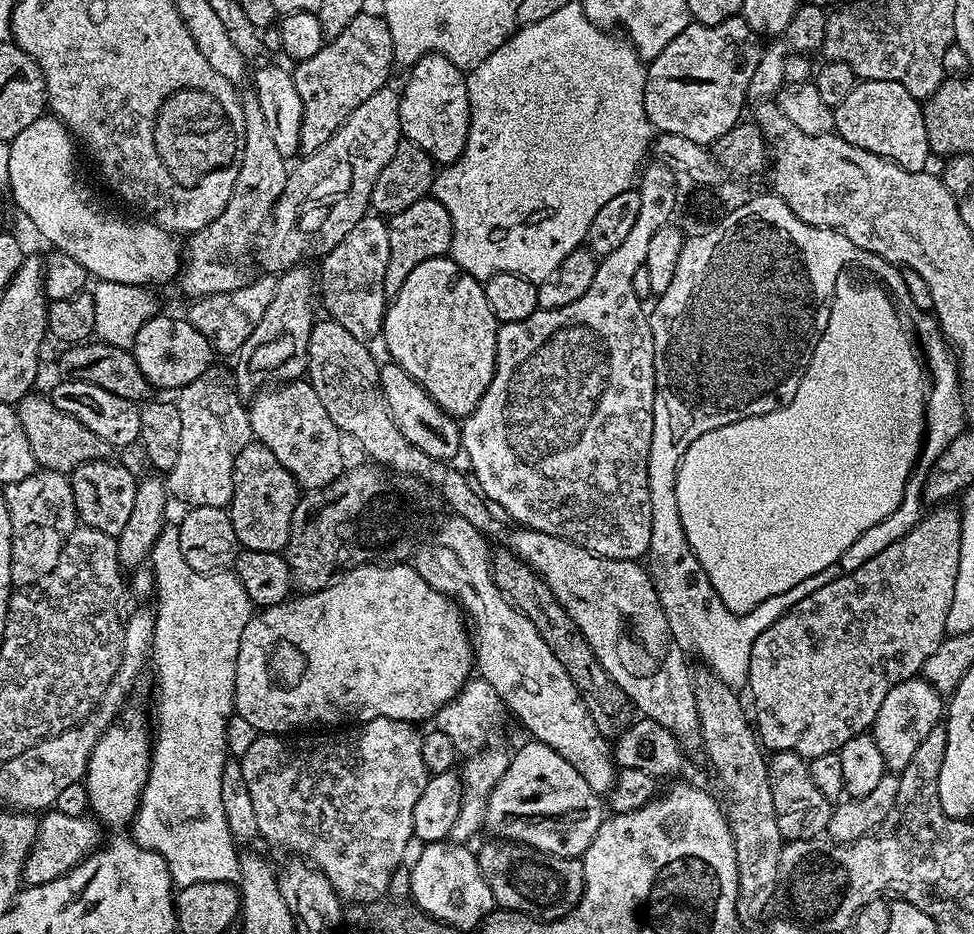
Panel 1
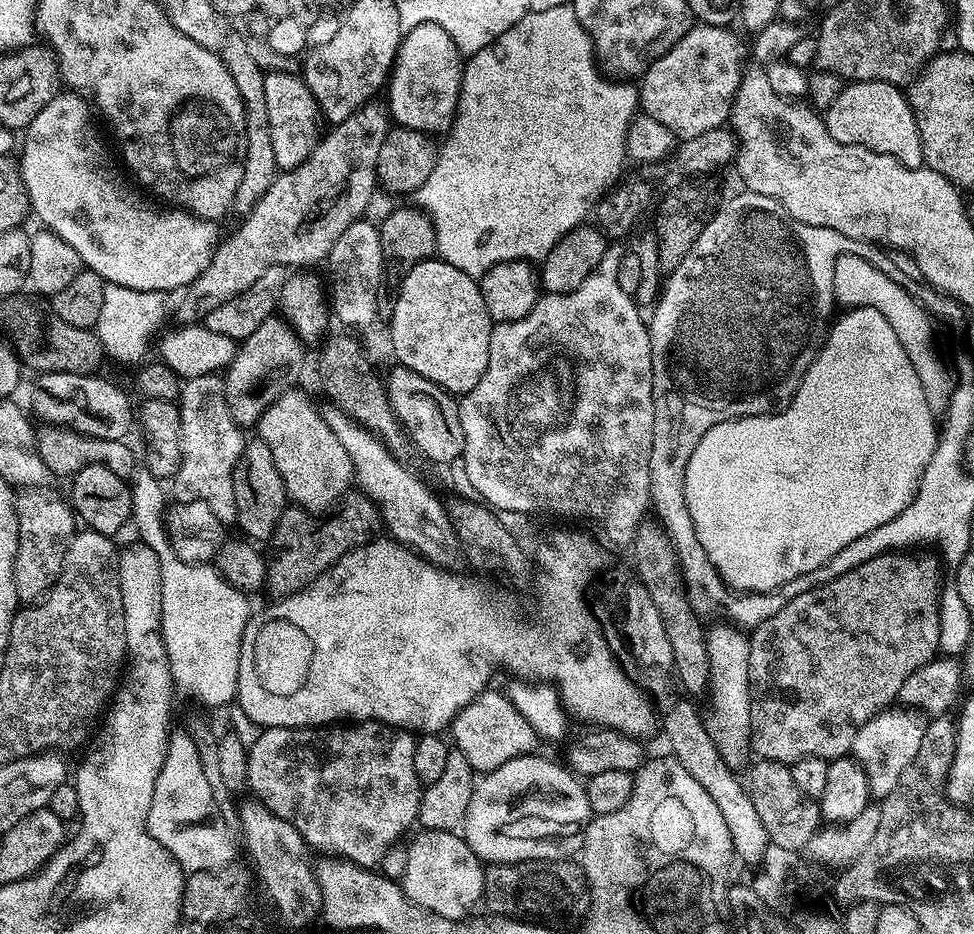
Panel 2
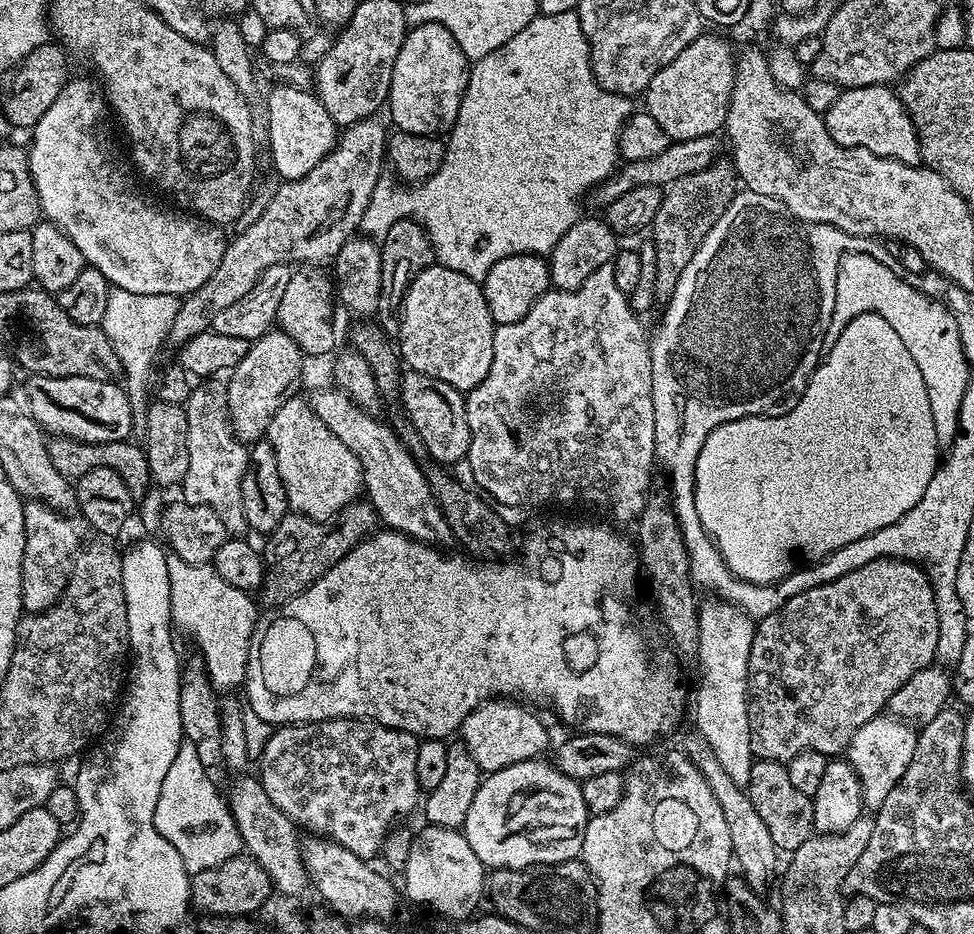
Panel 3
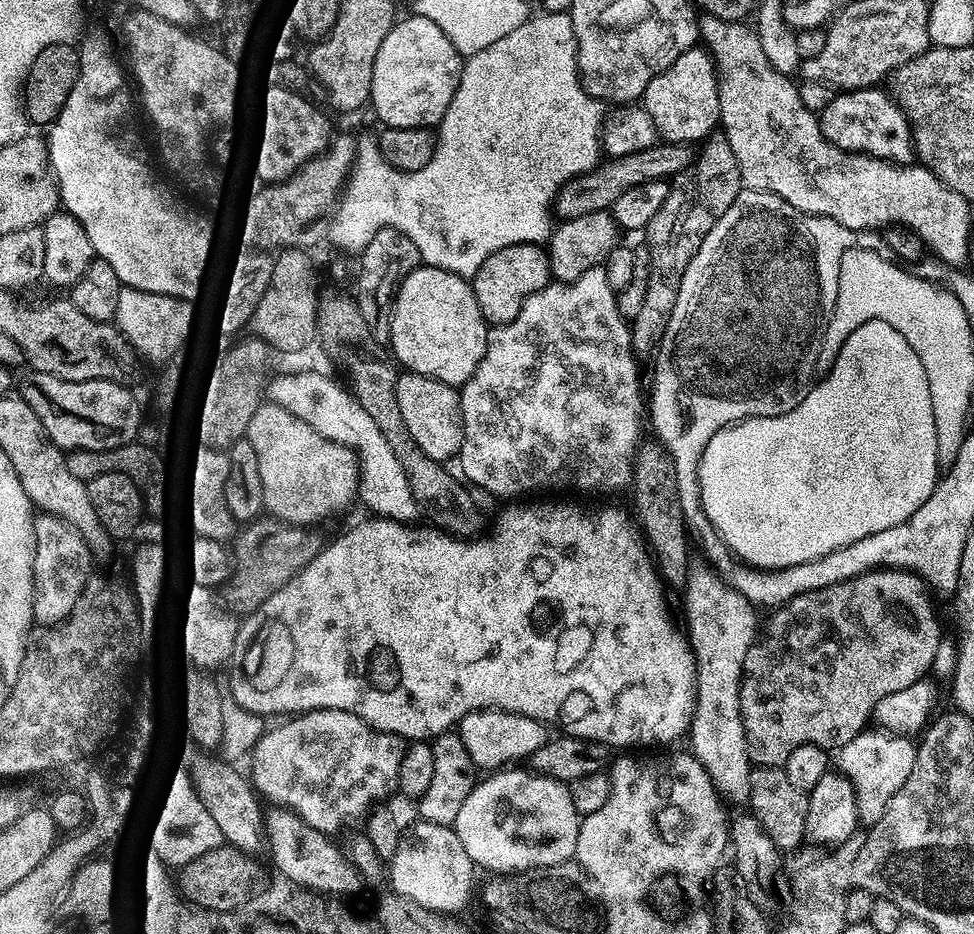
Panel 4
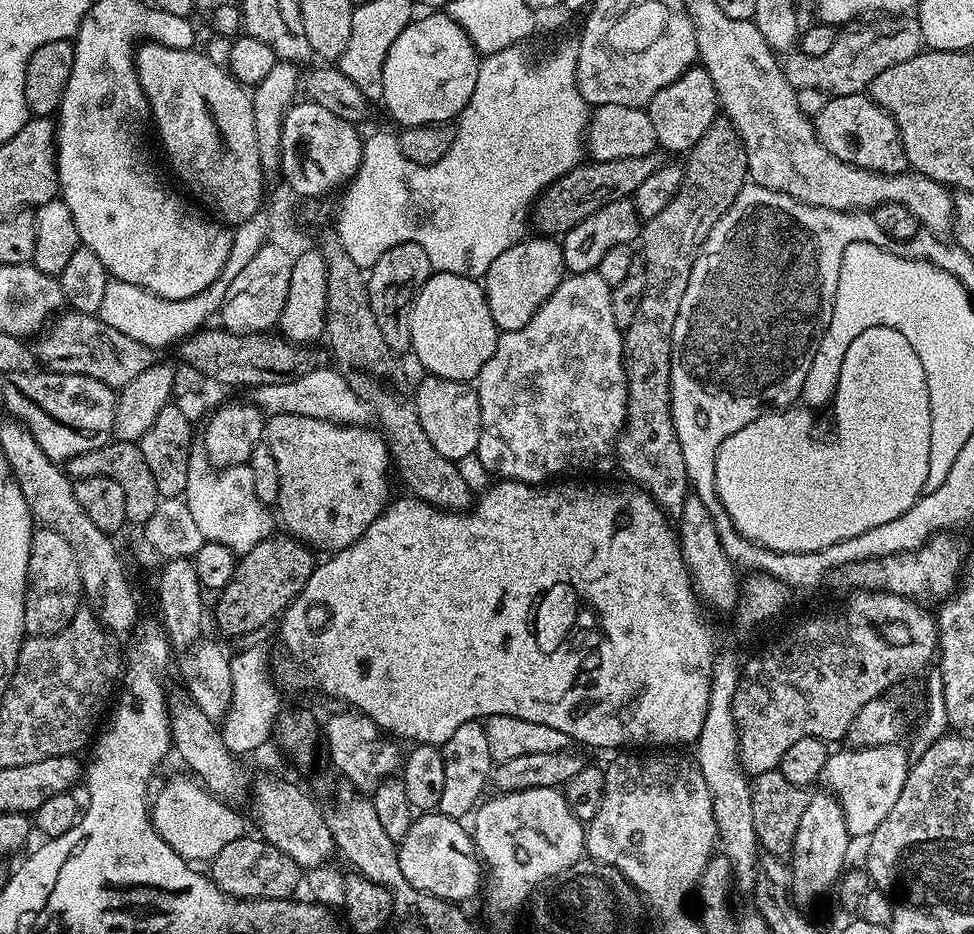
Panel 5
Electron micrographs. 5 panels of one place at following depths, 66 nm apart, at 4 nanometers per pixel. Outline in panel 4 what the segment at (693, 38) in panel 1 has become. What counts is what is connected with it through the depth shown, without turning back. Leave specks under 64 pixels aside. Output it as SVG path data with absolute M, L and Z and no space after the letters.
M700 46L683 52L646 86L642 106L650 114L661 141L692 146L707 140L720 122L720 82L711 55Z

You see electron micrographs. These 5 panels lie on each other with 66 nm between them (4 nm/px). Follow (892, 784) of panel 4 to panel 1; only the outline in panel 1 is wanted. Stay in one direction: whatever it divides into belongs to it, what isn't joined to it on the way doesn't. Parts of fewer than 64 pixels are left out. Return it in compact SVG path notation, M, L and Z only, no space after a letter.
M923 678L903 680L902 683L892 687L890 694L886 694L886 698L882 701L870 729L870 735L874 738L884 759L885 769L889 773L903 772L910 758L914 758L914 750L922 746L922 738L926 738L926 734L930 734L930 730L934 730L941 723L945 712L946 704L941 693L931 688Z

